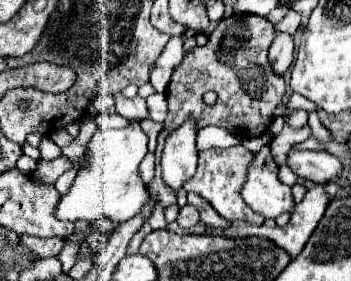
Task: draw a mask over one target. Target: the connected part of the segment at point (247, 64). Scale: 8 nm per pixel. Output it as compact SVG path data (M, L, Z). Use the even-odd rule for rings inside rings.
M228 17L218 23L218 27L208 35L208 43L204 47L194 47L192 51L184 53L184 59L180 65L174 67L166 101L168 101L168 117L164 121L164 131L158 135L158 149L156 149L156 175L148 183L148 191L152 197L156 197L158 205L154 207L152 217L148 217L142 227L134 233L134 237L128 243L128 253L138 253L138 247L142 239L154 231L156 227L166 227L164 209L172 203L176 203L176 193L164 185L160 175L160 160L162 149L166 143L166 137L176 131L184 121L194 119L196 129L218 125L234 133L236 137L258 137L268 131L274 109L282 103L286 85L282 77L276 77L272 69L268 69L268 47L274 41L274 25L268 23L264 17ZM206 91L214 91L218 95L214 105L206 105L202 101L202 95Z

